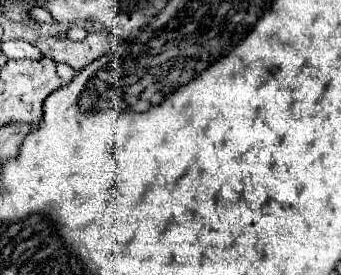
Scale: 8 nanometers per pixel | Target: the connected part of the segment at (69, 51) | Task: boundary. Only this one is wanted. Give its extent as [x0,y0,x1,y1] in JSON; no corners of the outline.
[35,32,117,70]

